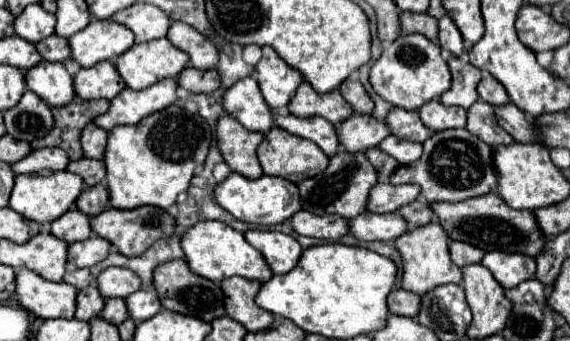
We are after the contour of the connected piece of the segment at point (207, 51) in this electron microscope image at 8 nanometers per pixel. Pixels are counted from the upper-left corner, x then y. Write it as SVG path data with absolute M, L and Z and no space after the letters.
M174 22L166 36L176 48L184 50L190 56L190 64L200 70L216 68L218 64L218 48L212 40L204 38L196 28L184 22Z

